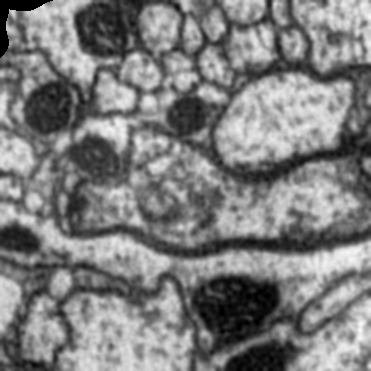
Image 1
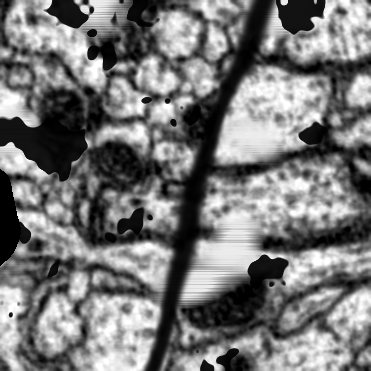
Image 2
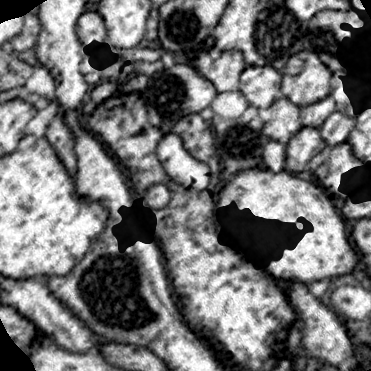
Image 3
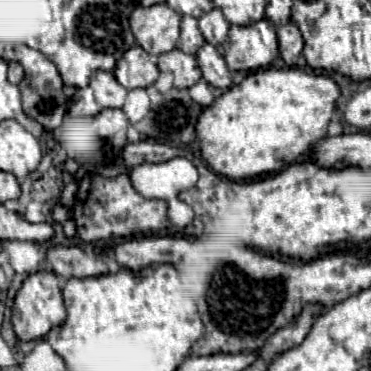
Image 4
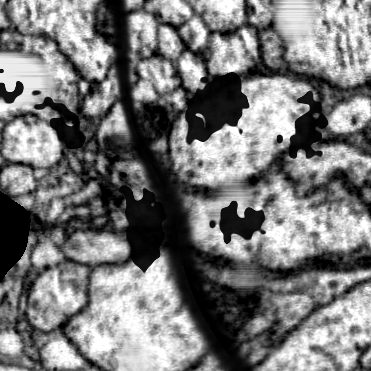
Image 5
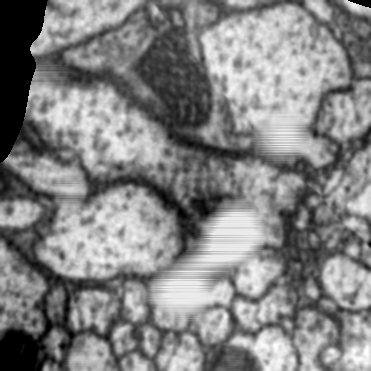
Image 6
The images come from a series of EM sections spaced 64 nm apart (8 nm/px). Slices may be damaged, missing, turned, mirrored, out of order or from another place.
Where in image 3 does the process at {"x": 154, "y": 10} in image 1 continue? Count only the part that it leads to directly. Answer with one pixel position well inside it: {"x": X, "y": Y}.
{"x": 304, "y": 80}

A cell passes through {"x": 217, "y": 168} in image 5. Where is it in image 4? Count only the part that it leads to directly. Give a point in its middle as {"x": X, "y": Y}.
{"x": 276, "y": 115}

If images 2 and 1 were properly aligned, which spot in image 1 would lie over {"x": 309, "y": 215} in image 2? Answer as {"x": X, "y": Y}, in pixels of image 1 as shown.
{"x": 321, "y": 219}

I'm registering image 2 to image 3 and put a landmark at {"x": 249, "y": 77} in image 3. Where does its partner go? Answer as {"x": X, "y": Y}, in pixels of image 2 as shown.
{"x": 141, "y": 80}

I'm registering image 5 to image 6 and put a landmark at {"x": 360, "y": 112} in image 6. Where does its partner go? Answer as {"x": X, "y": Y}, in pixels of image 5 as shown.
{"x": 46, "y": 294}

